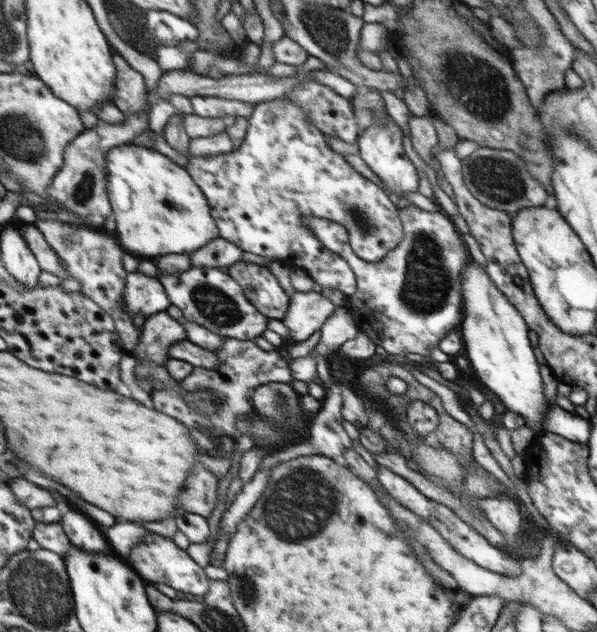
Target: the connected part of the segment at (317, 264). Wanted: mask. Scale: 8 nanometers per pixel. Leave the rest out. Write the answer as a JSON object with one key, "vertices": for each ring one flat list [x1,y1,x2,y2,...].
{"vertices":[[284,98,272,99,263,103,255,105,253,113,249,118,249,125,245,132,244,140,241,142,240,148,231,150,230,152,219,154,218,156,189,156,189,163,186,170,194,179,194,182,202,189,204,196,208,201,208,208,210,208,210,215,214,217,216,226,218,227,220,237,229,240,236,244,243,252,250,252,252,254,268,257,268,258,290,258,290,256,298,256,304,260,304,270,308,270,308,274,313,278,316,284,320,284,324,288,334,288,340,290,344,295,349,296,357,292,357,278,350,268,350,265,339,254,329,251,320,240,315,238,315,234,302,222,304,217,314,217,318,219,330,220,334,223,344,226,349,232,349,242,352,250,356,256,367,260,369,263,377,263,387,256,388,252,398,246,398,243,404,236,403,224,399,219,399,208,388,199,389,192,378,187,374,182,366,179,360,175,352,166,344,159,343,155,329,147,326,136,321,130,318,130,307,117,307,110,304,110,299,104,294,104]]}

